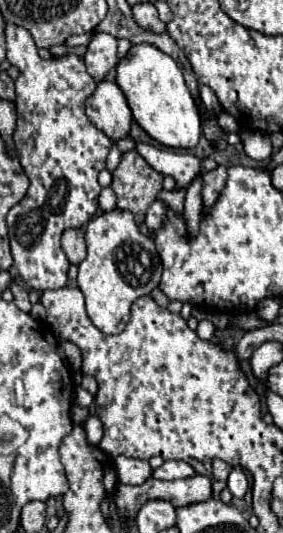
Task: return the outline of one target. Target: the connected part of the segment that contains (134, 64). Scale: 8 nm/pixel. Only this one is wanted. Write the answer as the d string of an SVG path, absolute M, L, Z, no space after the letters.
M138 43L138 45L132 45L128 55L118 61L116 65L116 85L124 91L126 99L128 99L128 105L132 109L132 115L136 119L136 123L152 137L156 139L158 143L166 145L166 147L174 147L174 149L190 149L190 147L196 147L198 139L200 139L200 133L202 133L202 127L200 127L200 115L198 115L198 107L184 83L184 75L178 67L178 63L162 53L160 49L156 49L154 45L150 43Z

